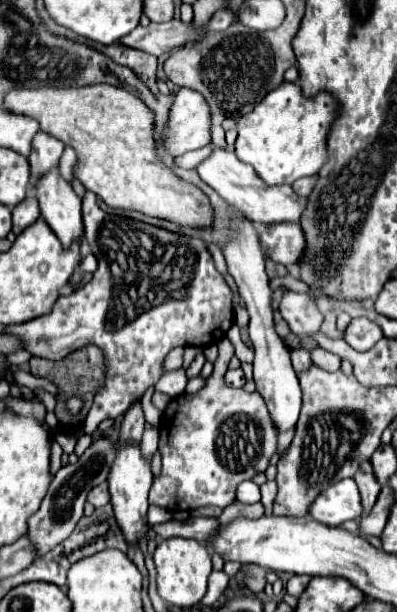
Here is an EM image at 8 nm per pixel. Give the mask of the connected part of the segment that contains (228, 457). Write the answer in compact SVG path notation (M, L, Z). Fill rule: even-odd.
M228 337L218 341L218 361L214 363L214 373L206 379L206 385L194 395L178 395L174 397L160 421L160 453L162 453L162 471L154 479L150 489L148 503L158 505L168 511L194 511L200 507L228 507L236 499L236 485L240 481L252 479L258 471L264 471L270 457L276 451L276 429L272 429L272 419L268 417L268 409L264 399L254 391L246 393L244 389L234 389L224 385L224 373L228 361L234 357L234 347Z

